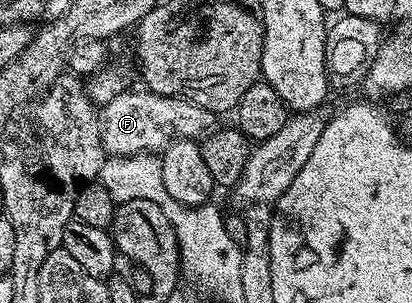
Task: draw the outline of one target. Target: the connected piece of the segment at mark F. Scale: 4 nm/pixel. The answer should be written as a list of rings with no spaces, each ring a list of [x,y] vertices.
[[[146,90],[135,91],[117,94],[108,104],[102,105],[99,112],[99,133],[103,151],[108,157],[139,153],[159,154],[176,138],[195,138],[216,127],[216,113],[203,110],[199,117],[195,117],[197,105],[191,100],[184,100],[181,96],[162,96]]]

